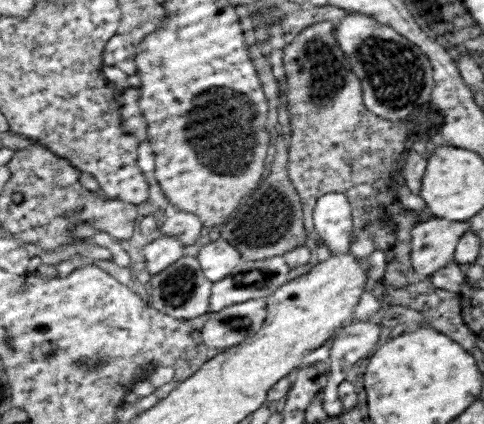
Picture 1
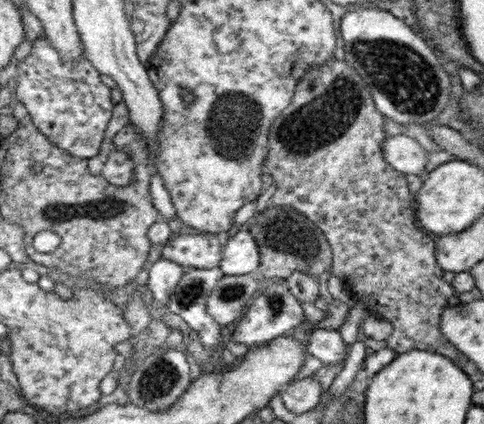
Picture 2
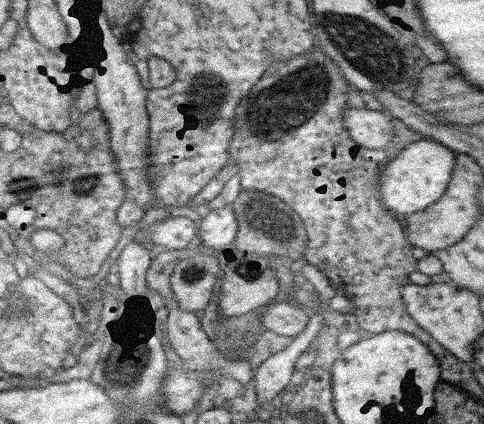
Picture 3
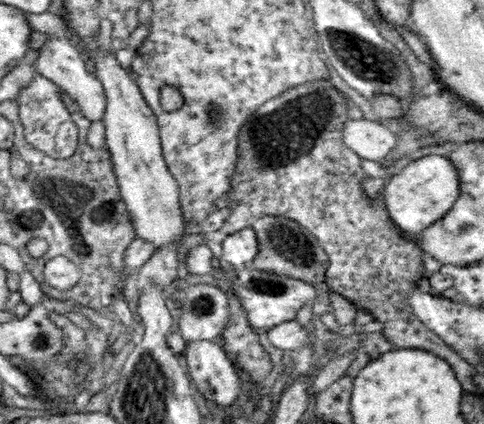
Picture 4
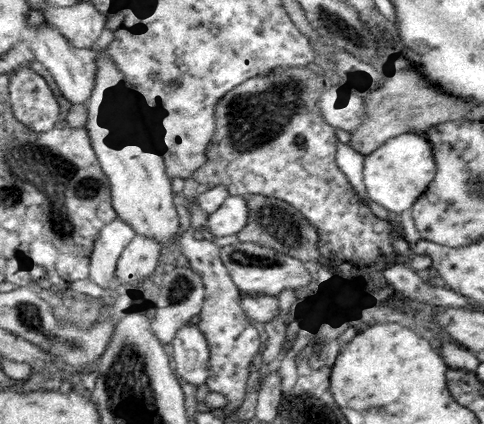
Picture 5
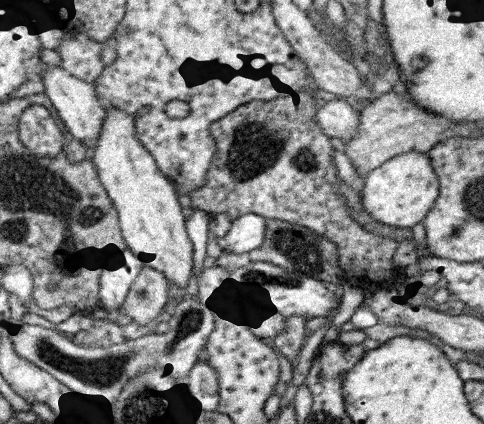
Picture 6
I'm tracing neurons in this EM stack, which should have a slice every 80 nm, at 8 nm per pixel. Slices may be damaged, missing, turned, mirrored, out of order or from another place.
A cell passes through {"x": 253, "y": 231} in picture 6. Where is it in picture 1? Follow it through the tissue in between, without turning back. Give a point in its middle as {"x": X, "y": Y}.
{"x": 218, "y": 259}

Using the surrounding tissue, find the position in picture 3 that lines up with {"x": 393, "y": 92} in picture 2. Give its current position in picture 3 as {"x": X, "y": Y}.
{"x": 369, "y": 71}

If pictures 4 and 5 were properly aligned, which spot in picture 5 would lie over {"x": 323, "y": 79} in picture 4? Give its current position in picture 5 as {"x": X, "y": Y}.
{"x": 308, "y": 55}

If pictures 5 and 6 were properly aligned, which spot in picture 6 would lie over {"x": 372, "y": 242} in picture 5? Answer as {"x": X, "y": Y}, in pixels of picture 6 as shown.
{"x": 384, "y": 258}

